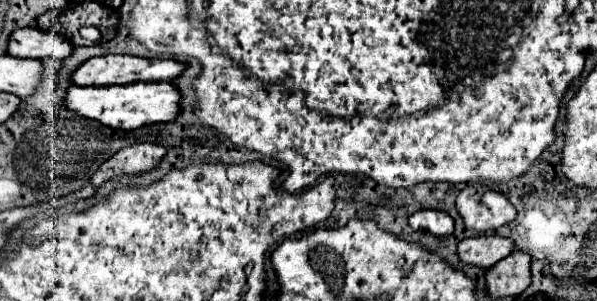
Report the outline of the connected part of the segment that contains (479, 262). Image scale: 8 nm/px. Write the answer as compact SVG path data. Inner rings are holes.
M482 235L462 239L458 243L458 259L468 265L476 265L482 269L492 267L500 259L512 253L512 241L496 235Z

